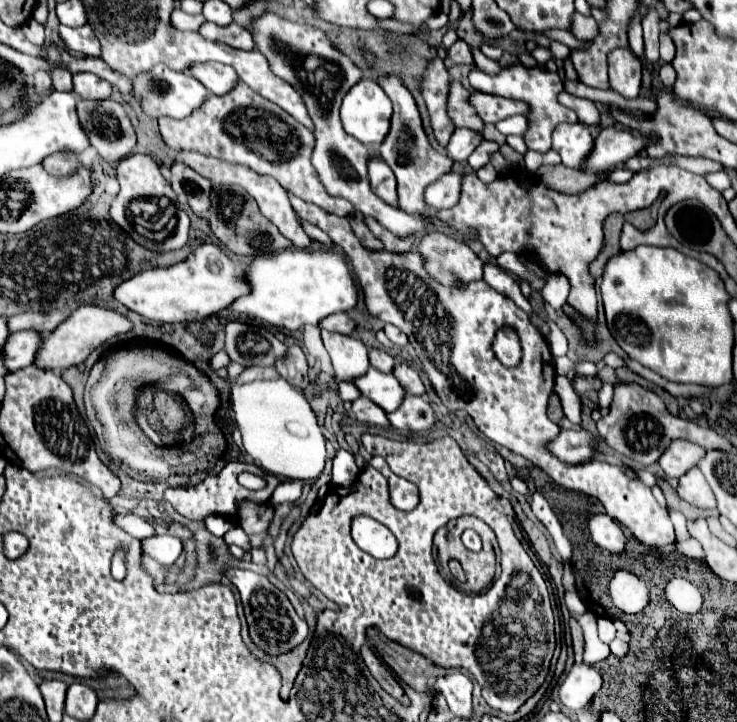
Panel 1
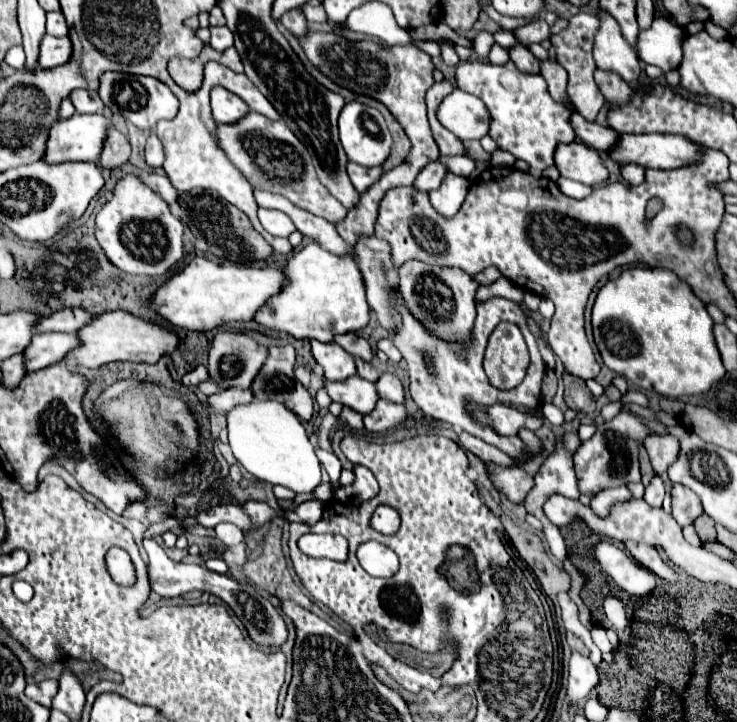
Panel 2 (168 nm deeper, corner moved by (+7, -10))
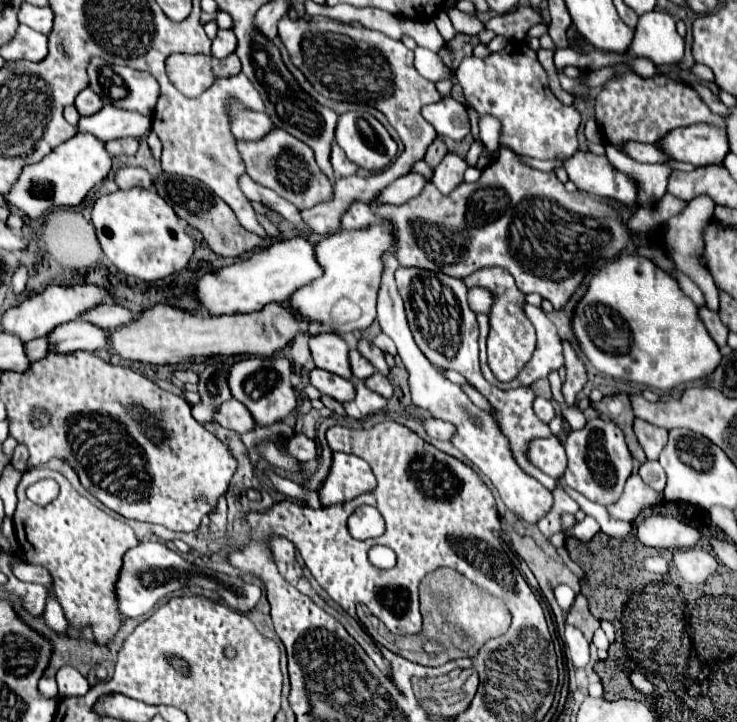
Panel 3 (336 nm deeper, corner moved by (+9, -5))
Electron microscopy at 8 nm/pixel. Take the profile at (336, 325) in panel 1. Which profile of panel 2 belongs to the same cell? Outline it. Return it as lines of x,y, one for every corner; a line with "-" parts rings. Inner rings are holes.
342,334
342,336
336,336
334,342
340,344
340,346
342,346
346,352
350,352
352,356
358,356
358,358
362,358
362,360
366,360
366,362
372,360
372,348
370,348
368,340
364,340
364,338
358,336
358,334

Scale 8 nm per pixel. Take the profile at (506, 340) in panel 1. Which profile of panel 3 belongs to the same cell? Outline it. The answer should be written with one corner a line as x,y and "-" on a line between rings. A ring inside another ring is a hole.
486,267
474,271
464,281
470,289
468,303
474,313
490,313
490,335
488,335
488,365
496,379
500,381
512,381
522,367
530,361
534,347
536,347
536,333
526,315
522,313
524,293
518,291
514,277
500,267
-
480,285
480,287
476,287
-
488,287
488,289
486,289
-
496,301
496,303
494,303
-
494,305
494,307
492,307
-
492,309
492,311
490,311

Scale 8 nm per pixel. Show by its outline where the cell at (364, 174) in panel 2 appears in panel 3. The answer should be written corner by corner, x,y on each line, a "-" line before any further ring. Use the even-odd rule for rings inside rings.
334,143
332,147
332,155
330,155
330,161
332,161
332,167
334,167
334,173
338,177
350,177
350,175
356,175
358,173
358,165
354,165
352,161
346,159
346,155
342,153
342,149

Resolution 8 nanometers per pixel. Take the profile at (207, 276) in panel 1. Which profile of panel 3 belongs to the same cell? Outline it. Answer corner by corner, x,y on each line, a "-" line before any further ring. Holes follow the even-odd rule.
292,237
286,241
274,241
270,247
254,253
246,261
226,265
222,269
206,271
198,277
196,295
200,309
208,315
224,313
254,313
268,303
284,301
294,289
318,279
322,269
314,261
314,245
306,237

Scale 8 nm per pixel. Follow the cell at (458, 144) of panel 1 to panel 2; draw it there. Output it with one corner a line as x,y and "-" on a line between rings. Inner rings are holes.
432,162
432,164
424,166
424,170
420,170
420,174
418,174
416,180
412,182
412,186
414,186
416,190
420,190
420,192
436,190
436,188
440,186
440,182
442,182
442,178
444,178
446,172
448,172
448,170
446,170
442,164

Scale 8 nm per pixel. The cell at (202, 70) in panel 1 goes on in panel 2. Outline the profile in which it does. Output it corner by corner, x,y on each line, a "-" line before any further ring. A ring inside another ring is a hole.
216,86
216,90
212,90
212,114
216,118
218,124
232,124
232,122
240,122
240,118
244,118
244,114
248,114
250,108
248,104
238,98
236,94

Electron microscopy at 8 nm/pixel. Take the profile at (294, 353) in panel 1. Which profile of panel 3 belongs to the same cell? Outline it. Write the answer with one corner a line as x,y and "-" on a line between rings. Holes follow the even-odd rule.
248,357
230,367
230,391
234,399
242,401
250,409
256,423
272,425
296,409
296,393
290,375
292,365
286,357

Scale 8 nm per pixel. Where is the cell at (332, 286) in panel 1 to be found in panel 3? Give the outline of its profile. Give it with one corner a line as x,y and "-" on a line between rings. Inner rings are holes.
380,223
360,231
342,229
340,233
316,243
314,251
324,273
310,285
294,291
286,307
294,311
294,315
302,317
302,321
314,325
314,329
324,327
336,335
370,327
376,319
376,293
382,273
380,257
384,251
394,251
392,227
388,223

